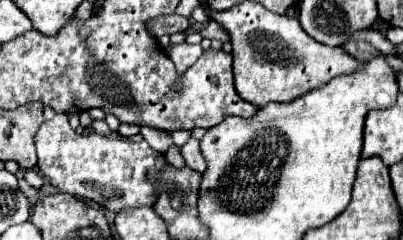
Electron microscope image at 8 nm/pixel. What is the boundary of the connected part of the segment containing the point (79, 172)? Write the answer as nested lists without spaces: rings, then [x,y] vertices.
[[[63,112],[41,124],[35,134],[35,148],[37,170],[49,184],[67,194],[95,200],[113,212],[129,206],[153,206],[155,188],[147,180],[147,172],[151,168],[163,168],[167,164],[163,154],[153,152],[145,140],[123,142],[95,132],[79,134],[69,126],[67,114]]]

